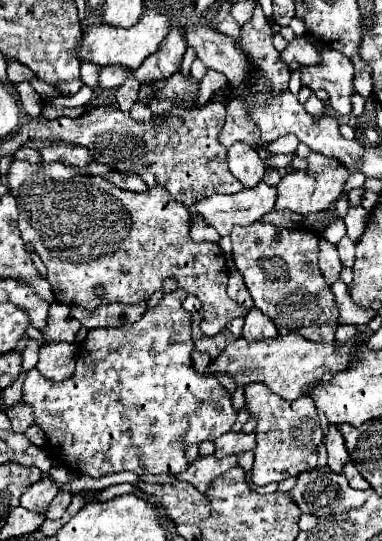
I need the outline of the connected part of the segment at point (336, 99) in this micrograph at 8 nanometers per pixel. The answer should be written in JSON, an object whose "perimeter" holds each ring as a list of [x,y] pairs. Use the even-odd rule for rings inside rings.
{"perimeter":[[[325,47],[321,49],[321,65],[315,67],[301,67],[301,83],[313,91],[325,89],[331,99],[331,107],[341,113],[351,113],[351,95],[355,93],[353,87],[353,63],[339,51]]]}

